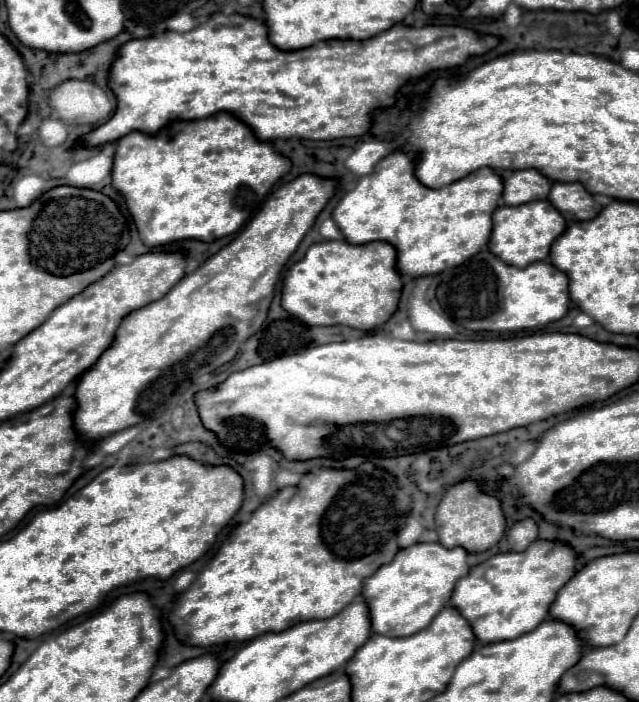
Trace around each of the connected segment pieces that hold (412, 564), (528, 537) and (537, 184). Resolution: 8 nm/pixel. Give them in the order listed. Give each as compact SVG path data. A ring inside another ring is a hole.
M416 543L400 549L390 563L382 565L362 585L362 597L370 609L368 617L372 633L408 637L418 633L418 629L424 629L446 605L454 581L458 581L462 573L468 573L466 557L468 553L462 547L446 549L440 543Z
M524 519L524 521L518 521L510 531L508 531L508 545L510 545L510 551L524 551L530 543L534 543L538 539L538 527L534 523L534 519Z
M536 169L514 171L504 179L502 199L506 205L522 205L526 201L542 201L550 191L552 181L542 177Z

